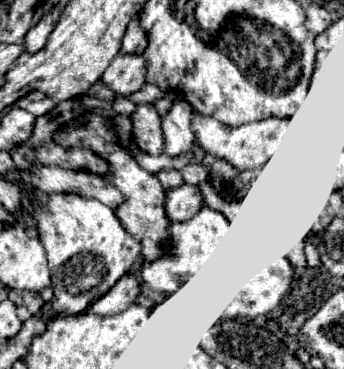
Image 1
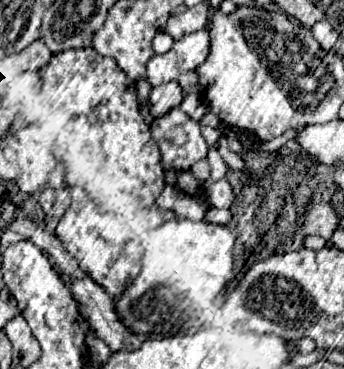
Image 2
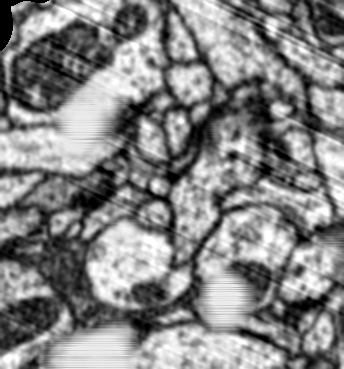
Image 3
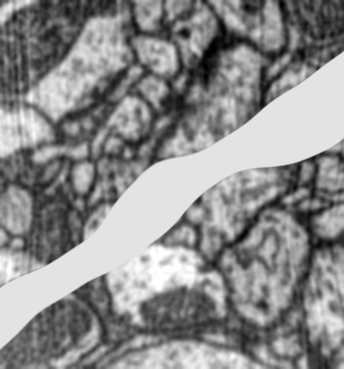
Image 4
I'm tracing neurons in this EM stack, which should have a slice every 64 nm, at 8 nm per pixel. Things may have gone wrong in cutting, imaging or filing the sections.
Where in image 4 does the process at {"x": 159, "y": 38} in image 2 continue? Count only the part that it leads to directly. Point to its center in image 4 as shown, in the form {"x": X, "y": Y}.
{"x": 178, "y": 1}

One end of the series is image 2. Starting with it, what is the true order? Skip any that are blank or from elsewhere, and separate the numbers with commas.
2, 4, 3, 1

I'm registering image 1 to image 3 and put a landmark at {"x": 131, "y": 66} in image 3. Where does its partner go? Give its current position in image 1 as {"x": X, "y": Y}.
{"x": 186, "y": 51}

